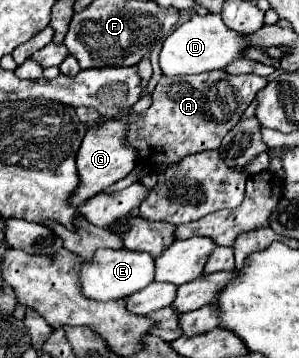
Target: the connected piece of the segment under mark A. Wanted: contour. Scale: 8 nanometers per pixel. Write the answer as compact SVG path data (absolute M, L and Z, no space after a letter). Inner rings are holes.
M209 71L183 77L177 75L177 79L161 75L157 87L153 89L153 103L145 115L127 115L127 141L139 149L139 163L145 165L179 163L191 153L219 149L225 133L229 133L239 123L241 113L265 85L265 77L225 75L225 71Z

